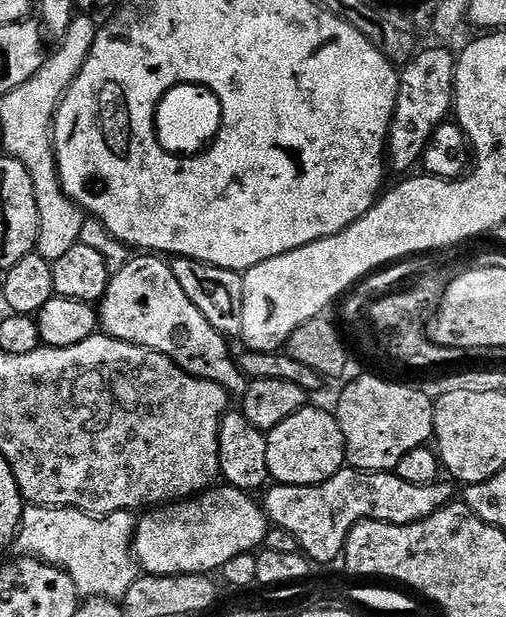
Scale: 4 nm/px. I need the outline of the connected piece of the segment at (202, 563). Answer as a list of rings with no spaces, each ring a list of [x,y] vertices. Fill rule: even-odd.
[[[211,487],[184,500],[147,511],[134,530],[134,559],[147,576],[201,576],[217,573],[245,552],[253,553],[266,543],[268,519],[263,505],[239,488]]]

